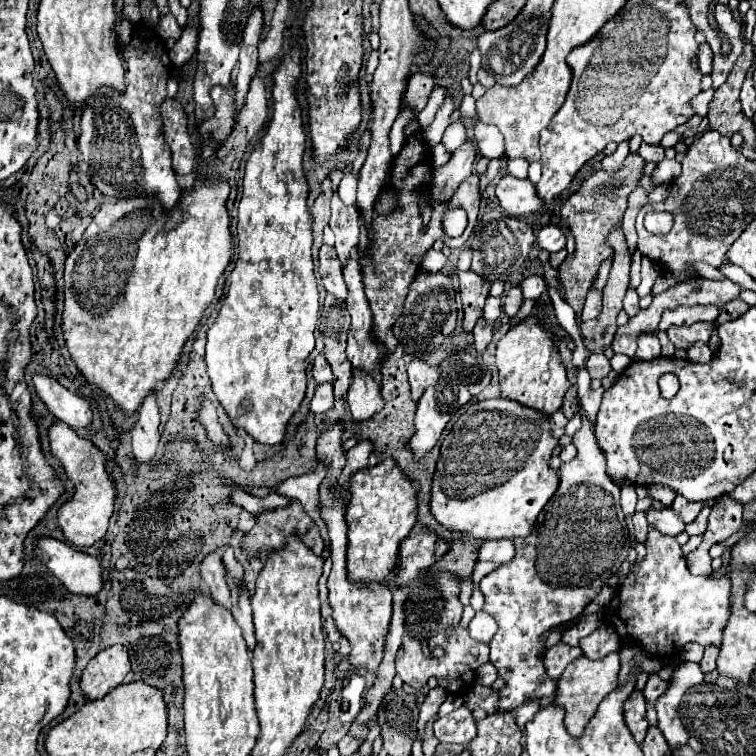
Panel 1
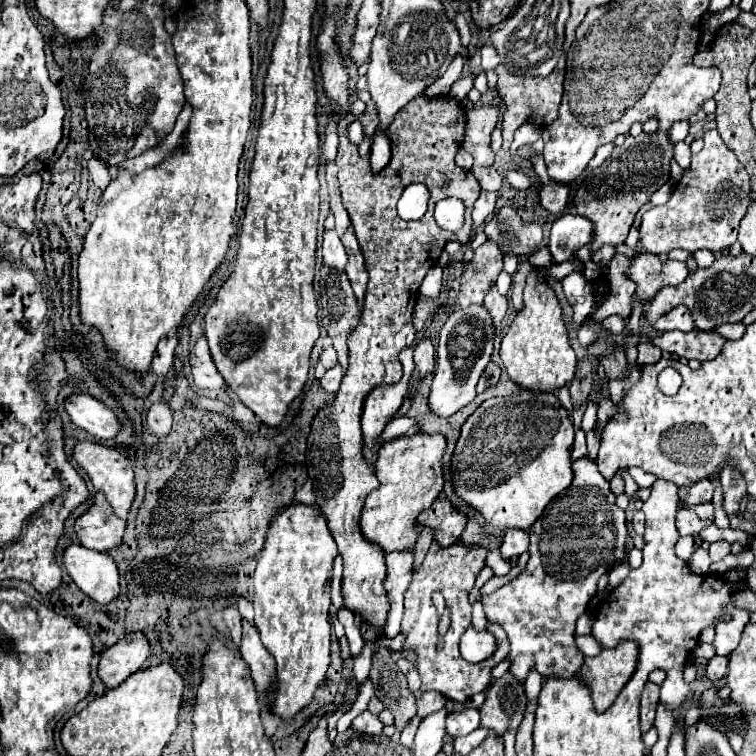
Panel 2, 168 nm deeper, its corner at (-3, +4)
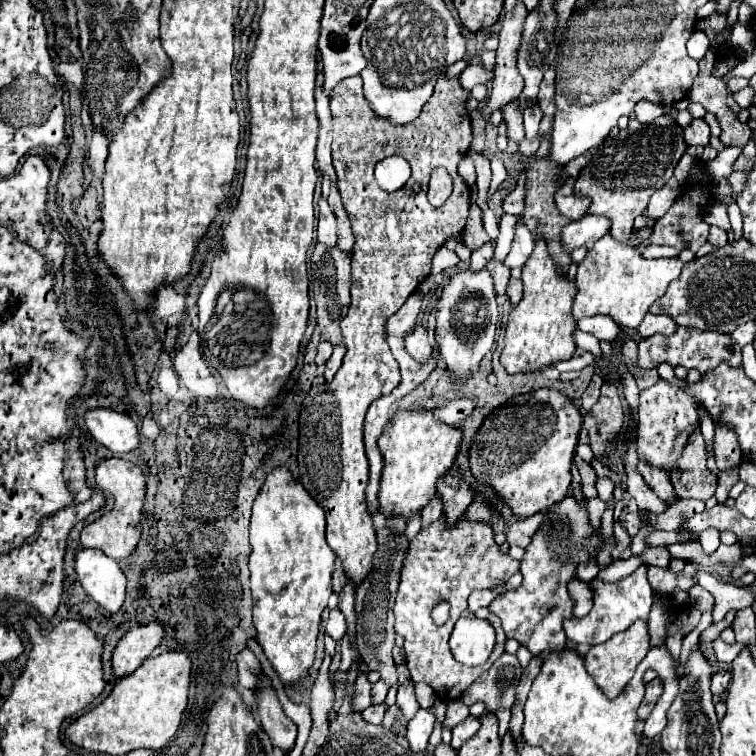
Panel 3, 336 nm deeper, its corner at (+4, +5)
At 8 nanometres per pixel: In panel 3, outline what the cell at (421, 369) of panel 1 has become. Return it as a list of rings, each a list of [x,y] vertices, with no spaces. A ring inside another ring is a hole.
[[[416,324],[404,336],[404,348],[418,362],[426,362],[430,358],[430,354],[432,354],[432,342],[430,342],[428,332],[426,332],[426,328],[422,324]]]

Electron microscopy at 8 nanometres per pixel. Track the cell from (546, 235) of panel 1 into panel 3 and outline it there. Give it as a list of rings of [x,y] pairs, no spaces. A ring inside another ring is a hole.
[[[590,214],[588,218],[582,218],[582,220],[576,220],[564,226],[562,242],[568,250],[574,250],[578,246],[592,248],[594,242],[606,236],[608,232],[610,232],[610,218]]]

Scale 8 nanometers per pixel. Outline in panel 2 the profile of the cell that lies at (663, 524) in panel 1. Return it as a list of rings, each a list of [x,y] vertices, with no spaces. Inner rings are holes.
[[[687,507],[677,509],[677,531],[679,535],[697,535],[709,523],[701,523],[701,519]]]

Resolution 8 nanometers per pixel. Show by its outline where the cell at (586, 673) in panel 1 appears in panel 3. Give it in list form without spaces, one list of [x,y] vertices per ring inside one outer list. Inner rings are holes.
[[[638,620],[634,622],[628,630],[614,634],[610,640],[606,640],[604,644],[596,644],[588,650],[586,654],[586,670],[588,674],[596,680],[596,684],[600,686],[600,690],[608,696],[608,698],[616,698],[622,688],[630,682],[630,678],[634,676],[636,666],[644,660],[644,656],[648,654],[650,646],[648,646],[648,624]]]

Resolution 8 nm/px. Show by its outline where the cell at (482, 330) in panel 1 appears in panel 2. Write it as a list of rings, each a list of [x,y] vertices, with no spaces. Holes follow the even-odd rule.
[[[491,287],[491,291],[485,297],[485,307],[493,319],[493,325],[499,329],[505,313],[507,313],[507,297],[499,295],[499,291],[495,287]]]

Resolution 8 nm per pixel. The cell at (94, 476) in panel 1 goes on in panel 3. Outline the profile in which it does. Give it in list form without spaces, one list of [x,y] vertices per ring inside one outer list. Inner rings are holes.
[[[110,458],[110,460],[102,460],[98,464],[96,484],[102,492],[108,492],[114,496],[114,510],[104,514],[100,520],[96,520],[94,524],[90,524],[82,530],[82,536],[80,536],[82,546],[98,548],[114,560],[124,560],[136,550],[136,546],[140,542],[140,534],[142,534],[142,528],[138,528],[138,526],[142,520],[142,508],[144,508],[144,496],[146,496],[144,472],[128,460]]]

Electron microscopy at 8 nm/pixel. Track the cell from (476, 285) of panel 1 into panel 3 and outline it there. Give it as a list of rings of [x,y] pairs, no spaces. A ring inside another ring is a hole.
[[[476,204],[470,206],[470,216],[468,216],[468,224],[466,224],[464,232],[462,232],[462,238],[464,238],[464,244],[470,250],[476,250],[476,248],[480,248],[482,244],[486,244],[490,240],[490,236],[484,230],[482,210]]]

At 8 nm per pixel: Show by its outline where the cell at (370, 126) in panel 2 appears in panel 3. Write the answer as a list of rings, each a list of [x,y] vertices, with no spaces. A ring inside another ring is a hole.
[[[360,76],[344,78],[342,82],[338,82],[338,86],[330,94],[330,106],[332,106],[332,116],[334,116],[332,160],[334,160],[334,168],[338,174],[340,196],[342,196],[344,208],[350,216],[352,230],[356,236],[356,242],[352,248],[352,304],[350,304],[348,316],[342,320],[342,336],[344,336],[346,356],[344,356],[340,370],[336,372],[336,376],[332,378],[332,382],[326,390],[318,390],[314,394],[310,390],[302,402],[298,464],[300,464],[300,480],[302,480],[304,488],[326,510],[328,546],[342,560],[348,578],[356,584],[362,582],[368,576],[368,572],[372,570],[372,556],[378,548],[374,522],[366,510],[366,498],[364,498],[364,488],[368,482],[368,458],[364,454],[364,442],[362,442],[364,416],[366,416],[368,406],[376,398],[380,398],[382,394],[390,394],[400,384],[400,368],[386,344],[384,322],[406,302],[406,298],[430,274],[430,260],[436,254],[436,250],[442,248],[450,236],[462,234],[462,230],[466,226],[468,208],[470,208],[470,188],[458,176],[456,166],[458,166],[460,158],[464,158],[464,154],[468,152],[470,142],[472,142],[470,114],[466,110],[468,98],[470,98],[470,92],[462,88],[458,76],[452,76],[452,78],[440,76],[436,90],[434,90],[430,102],[422,108],[422,114],[418,116],[418,120],[412,124],[406,124],[406,126],[392,126],[388,120],[372,114],[366,98],[362,94],[362,78]],[[388,156],[402,156],[412,166],[410,180],[406,182],[404,188],[400,188],[396,192],[384,192],[374,180],[374,166]],[[438,166],[444,166],[448,170],[448,174],[454,180],[454,190],[444,206],[434,208],[428,204],[426,190],[428,190],[430,174]],[[414,182],[422,184],[422,192],[418,192],[418,194],[412,192]]]

